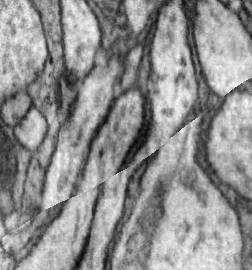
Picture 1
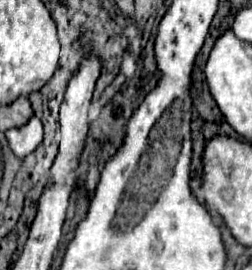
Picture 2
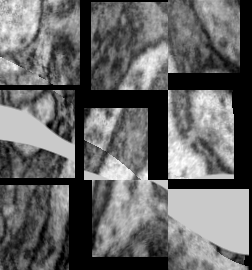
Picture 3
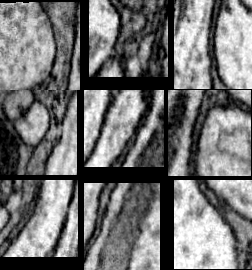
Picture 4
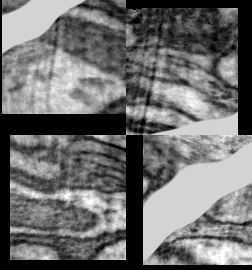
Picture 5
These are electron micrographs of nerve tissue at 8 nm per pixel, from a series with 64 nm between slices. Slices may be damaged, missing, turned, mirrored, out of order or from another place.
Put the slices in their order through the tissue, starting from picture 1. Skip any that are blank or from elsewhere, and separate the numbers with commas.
1, 4, 5, 2, 3

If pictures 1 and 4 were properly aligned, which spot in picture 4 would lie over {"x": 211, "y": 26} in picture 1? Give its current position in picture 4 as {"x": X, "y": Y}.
{"x": 230, "y": 22}

